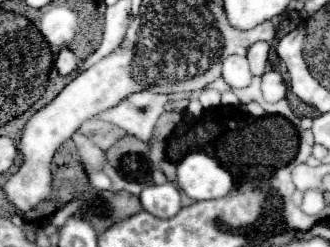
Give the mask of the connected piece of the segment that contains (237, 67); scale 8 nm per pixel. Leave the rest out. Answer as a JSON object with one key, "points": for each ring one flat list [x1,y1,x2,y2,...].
{"points":[[239,55,227,57,225,63,223,63,223,79,231,87,245,87,245,85,249,85,249,81,253,79,253,75,249,71,247,59,239,57]]}

